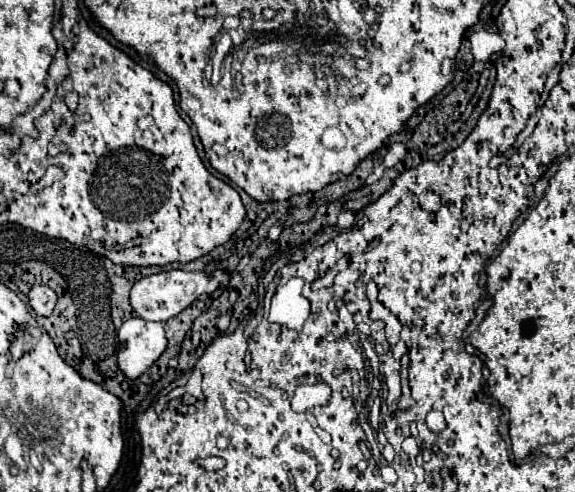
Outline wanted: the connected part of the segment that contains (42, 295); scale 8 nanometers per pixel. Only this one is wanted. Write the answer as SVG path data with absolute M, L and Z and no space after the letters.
M34 285L28 293L28 299L30 299L30 305L36 311L36 315L42 315L42 317L52 315L54 305L56 305L56 293L50 287Z

